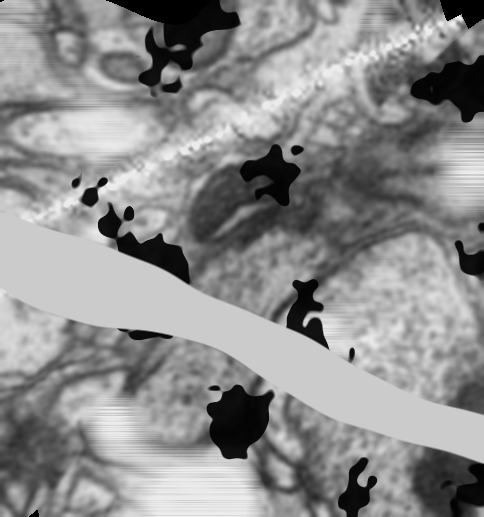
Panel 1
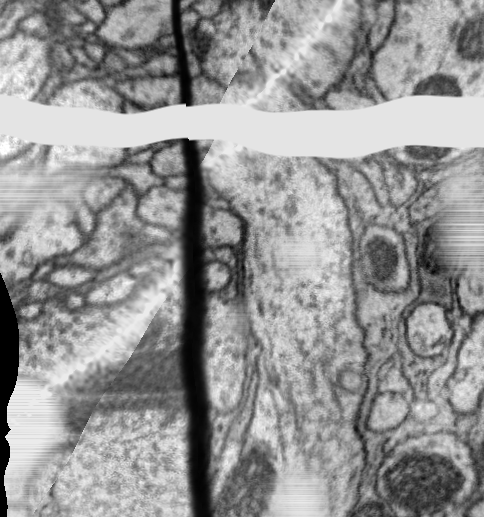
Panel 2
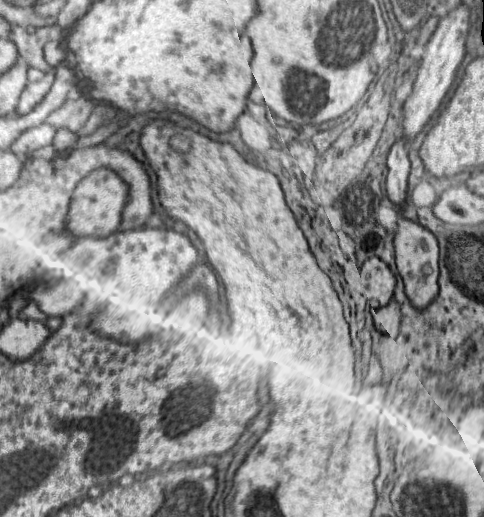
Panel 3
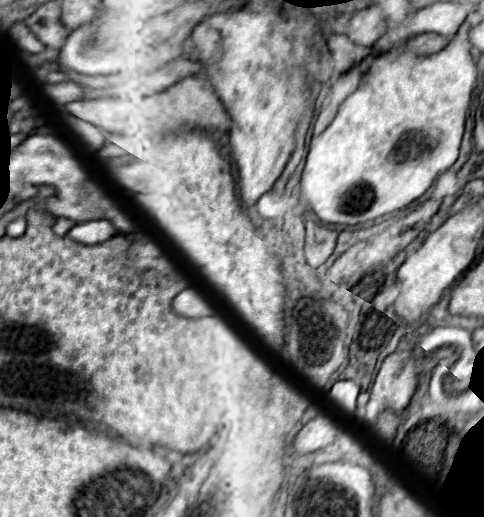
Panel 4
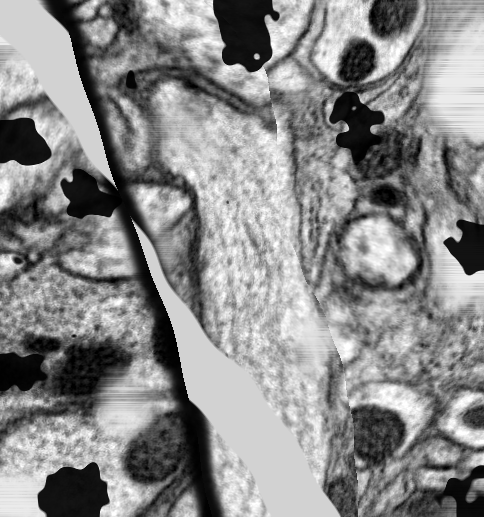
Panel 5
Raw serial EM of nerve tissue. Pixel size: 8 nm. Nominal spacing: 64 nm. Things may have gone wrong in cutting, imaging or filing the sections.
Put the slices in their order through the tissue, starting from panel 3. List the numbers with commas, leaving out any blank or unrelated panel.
3, 5, 2, 4, 1

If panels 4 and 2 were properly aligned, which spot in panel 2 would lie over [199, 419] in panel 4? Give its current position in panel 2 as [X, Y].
[226, 379]

